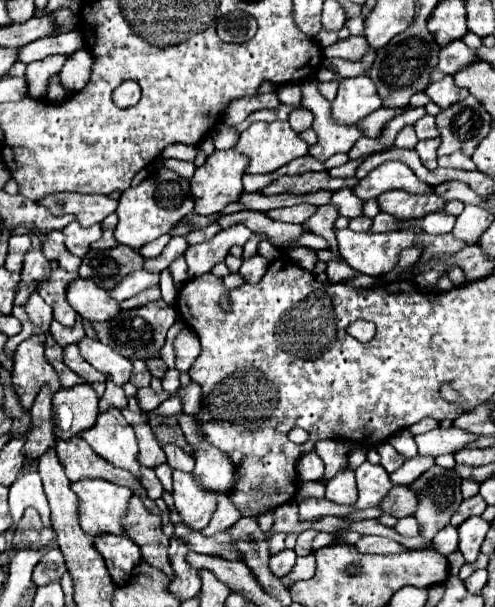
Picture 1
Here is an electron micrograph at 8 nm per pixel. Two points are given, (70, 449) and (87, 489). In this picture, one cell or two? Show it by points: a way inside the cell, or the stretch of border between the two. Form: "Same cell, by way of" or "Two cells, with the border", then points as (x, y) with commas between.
Two cells, with the border (71, 483), (86, 478), (101, 478), (102, 480), (108, 480), (108, 482), (113, 482), (114, 484), (130, 488), (130, 490), (133, 492), (133, 495)

